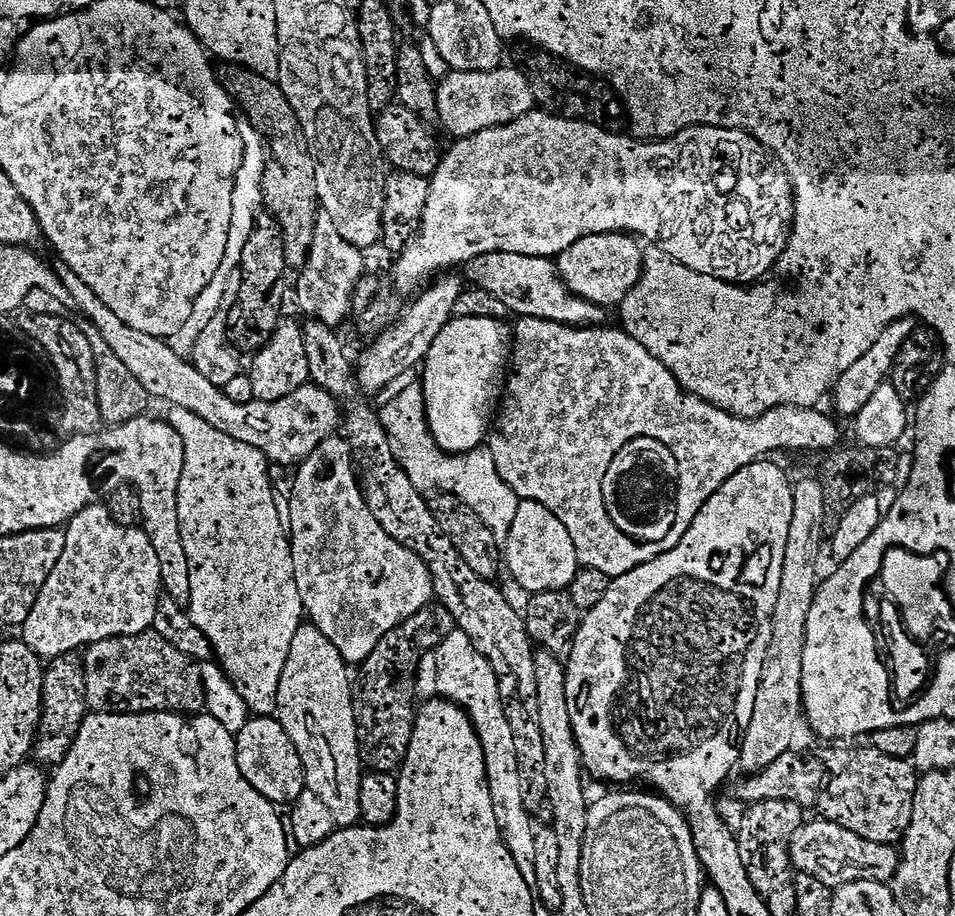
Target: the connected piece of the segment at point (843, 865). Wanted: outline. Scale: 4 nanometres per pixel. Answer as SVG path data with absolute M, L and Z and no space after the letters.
M812 818L801 824L792 835L788 853L792 855L792 866L797 873L812 875L833 890L849 880L871 877L879 868L881 877L891 877L898 863L898 852L893 845L870 842L854 834L854 830L846 830L841 824L823 818Z

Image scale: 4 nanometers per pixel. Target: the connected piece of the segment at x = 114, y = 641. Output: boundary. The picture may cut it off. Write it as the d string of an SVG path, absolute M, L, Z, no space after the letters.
M149 630L137 636L112 636L97 644L87 645L82 656L84 666L84 693L88 707L96 714L139 714L141 712L170 712L173 714L200 714L205 711L204 683L200 664L192 660L156 631Z

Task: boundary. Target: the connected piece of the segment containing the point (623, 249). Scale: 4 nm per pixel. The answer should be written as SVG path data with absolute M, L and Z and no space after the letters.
M603 232L597 236L584 236L578 242L574 242L574 246L570 246L566 251L560 253L558 257L560 276L568 289L576 296L583 297L584 300L601 306L619 305L620 301L625 300L628 296L628 291L636 287L641 274L644 273L645 249L640 248L640 244L641 241L637 237L622 232Z

